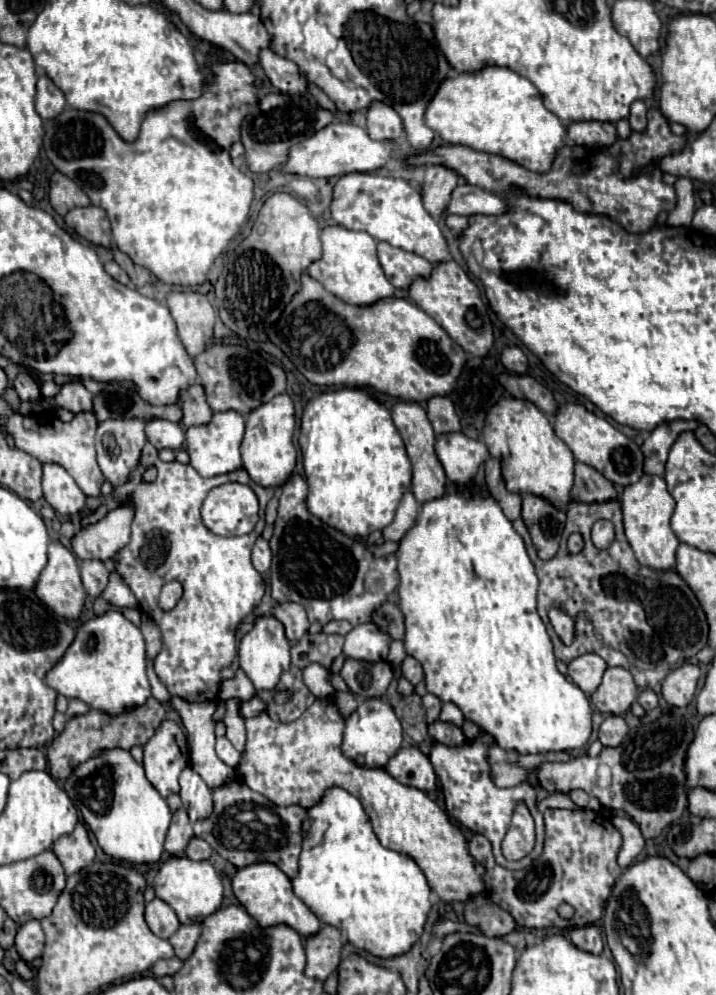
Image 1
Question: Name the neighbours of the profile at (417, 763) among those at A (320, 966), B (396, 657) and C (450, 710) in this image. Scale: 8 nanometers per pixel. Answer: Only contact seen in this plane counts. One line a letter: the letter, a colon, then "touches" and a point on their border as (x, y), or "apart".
A: apart
B: apart
C: apart

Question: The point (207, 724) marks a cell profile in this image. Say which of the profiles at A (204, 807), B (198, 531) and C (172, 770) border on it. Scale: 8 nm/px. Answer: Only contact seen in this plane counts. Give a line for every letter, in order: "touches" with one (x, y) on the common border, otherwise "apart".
A: touches (200, 777)
B: touches (192, 701)
C: touches (187, 744)

